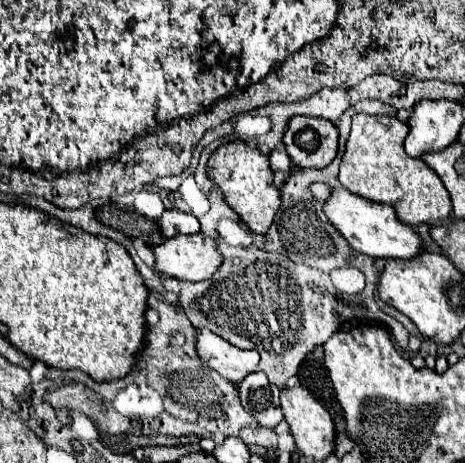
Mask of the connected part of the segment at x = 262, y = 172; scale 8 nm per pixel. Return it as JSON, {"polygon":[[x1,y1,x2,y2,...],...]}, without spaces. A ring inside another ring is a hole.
{"polygon":[[232,141,218,147,208,159,208,177,222,189,224,201,230,209,242,219,242,223,254,231,264,235,272,225,272,219,280,207,280,193,272,183,272,171,268,165,268,157,258,149,244,145,242,141]]}

